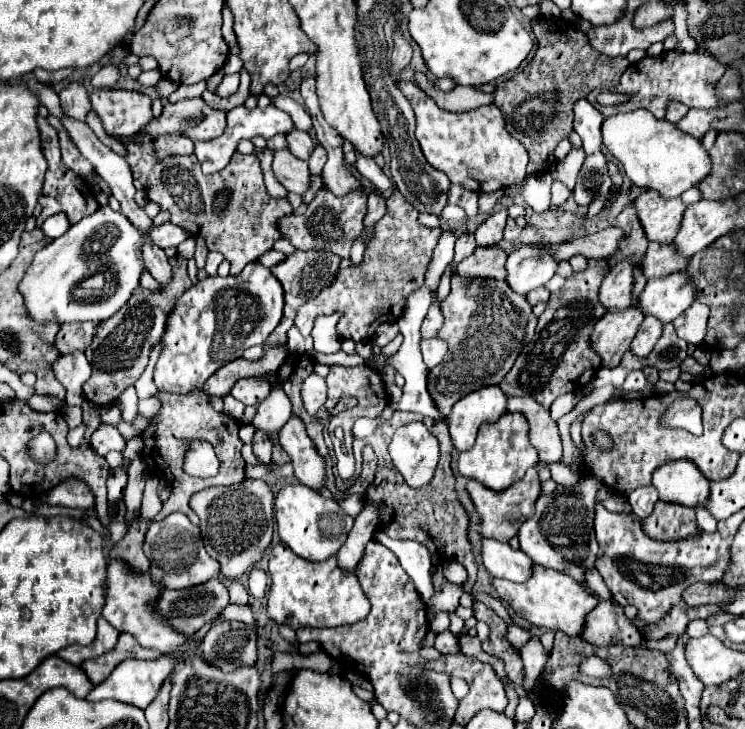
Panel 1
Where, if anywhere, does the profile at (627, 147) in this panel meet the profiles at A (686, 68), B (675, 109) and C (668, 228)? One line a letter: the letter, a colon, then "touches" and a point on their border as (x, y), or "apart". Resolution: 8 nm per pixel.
A: touches (637, 109)
B: touches (670, 121)
C: touches (662, 195)

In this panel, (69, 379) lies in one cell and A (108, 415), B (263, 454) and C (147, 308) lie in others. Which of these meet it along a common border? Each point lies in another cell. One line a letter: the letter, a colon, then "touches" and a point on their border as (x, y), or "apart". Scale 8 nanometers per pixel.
A: apart
B: apart
C: touches (90, 374)

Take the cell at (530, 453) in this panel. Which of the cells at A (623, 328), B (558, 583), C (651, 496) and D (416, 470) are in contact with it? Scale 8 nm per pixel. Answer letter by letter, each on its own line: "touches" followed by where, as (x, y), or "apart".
A: apart
B: apart
C: apart
D: apart

